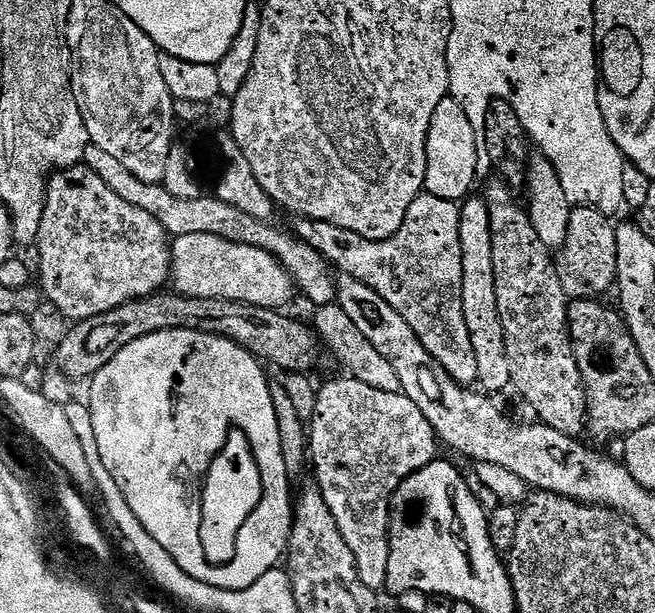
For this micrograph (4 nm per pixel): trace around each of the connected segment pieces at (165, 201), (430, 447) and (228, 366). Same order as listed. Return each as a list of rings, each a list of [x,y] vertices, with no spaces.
[[[89,143],[83,163],[94,174],[98,174],[98,178],[102,178],[102,182],[106,182],[106,186],[110,186],[110,190],[114,190],[114,194],[122,198],[122,202],[130,202],[130,206],[138,206],[138,210],[154,214],[154,218],[158,218],[158,222],[162,222],[162,226],[168,231],[169,237],[175,238],[182,234],[214,234],[235,244],[261,248],[278,258],[281,266],[292,276],[299,295],[305,296],[312,306],[321,308],[335,301],[336,276],[332,265],[322,254],[318,254],[318,250],[314,250],[314,246],[306,246],[306,242],[297,240],[295,235],[274,228],[273,223],[250,218],[250,214],[222,202],[215,195],[202,194],[193,200],[174,198],[174,194],[166,191],[163,184],[151,184],[142,182],[142,178],[134,178],[134,174],[130,174],[130,170],[126,170],[126,166],[118,162],[118,158],[106,154],[106,150],[94,143]]]
[[[343,379],[319,385],[316,417],[310,422],[310,464],[312,468],[316,467],[319,490],[330,506],[330,514],[334,514],[334,522],[338,522],[338,530],[342,530],[342,538],[346,538],[346,546],[350,546],[354,554],[362,582],[370,586],[372,592],[380,594],[388,586],[388,527],[392,496],[401,482],[437,459],[438,441],[430,422],[426,422],[426,414],[422,414],[422,410],[418,410],[403,392],[383,392],[374,390],[374,386],[366,386],[366,382]]]
[[[166,330],[158,334],[150,334],[146,338],[138,338],[138,342],[130,342],[122,354],[115,356],[110,363],[92,377],[92,421],[94,422],[94,438],[98,438],[98,450],[102,454],[102,462],[106,462],[106,470],[118,482],[130,510],[146,526],[150,538],[156,539],[162,547],[190,574],[190,578],[198,578],[198,582],[206,582],[222,590],[246,590],[262,578],[270,569],[277,567],[285,559],[288,550],[288,536],[244,536],[244,527],[248,519],[260,511],[268,524],[277,524],[284,530],[291,529],[294,515],[293,497],[275,496],[272,492],[280,492],[287,486],[289,473],[286,462],[283,461],[282,440],[279,438],[278,419],[275,417],[274,403],[271,397],[270,376],[264,373],[265,365],[257,360],[252,353],[247,352],[242,346],[230,342],[221,336],[202,334],[194,330]]]

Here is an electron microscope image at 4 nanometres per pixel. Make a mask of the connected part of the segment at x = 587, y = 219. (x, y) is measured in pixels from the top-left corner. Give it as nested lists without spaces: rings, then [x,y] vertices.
[[[583,206],[573,207],[570,214],[570,234],[566,242],[555,253],[558,282],[562,282],[562,290],[567,294],[569,301],[573,300],[600,300],[608,291],[617,287],[616,271],[618,270],[618,238],[616,237],[617,225],[604,213],[596,208]]]

